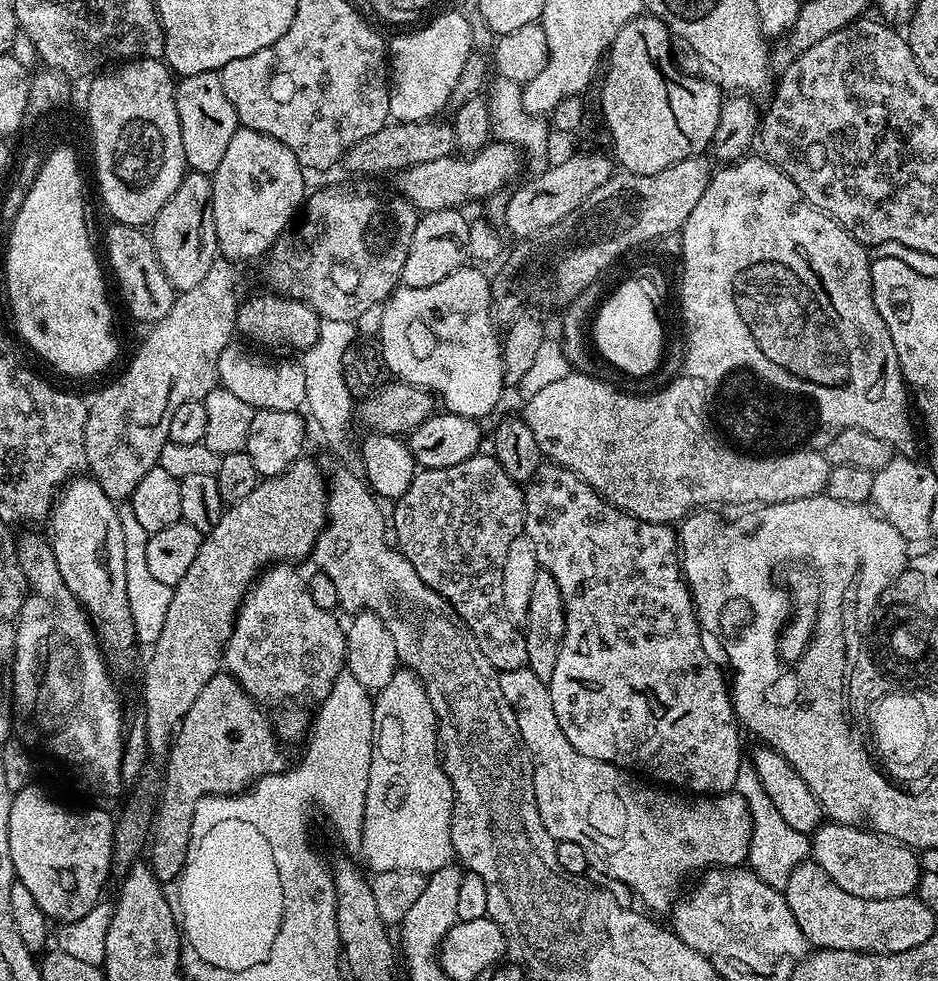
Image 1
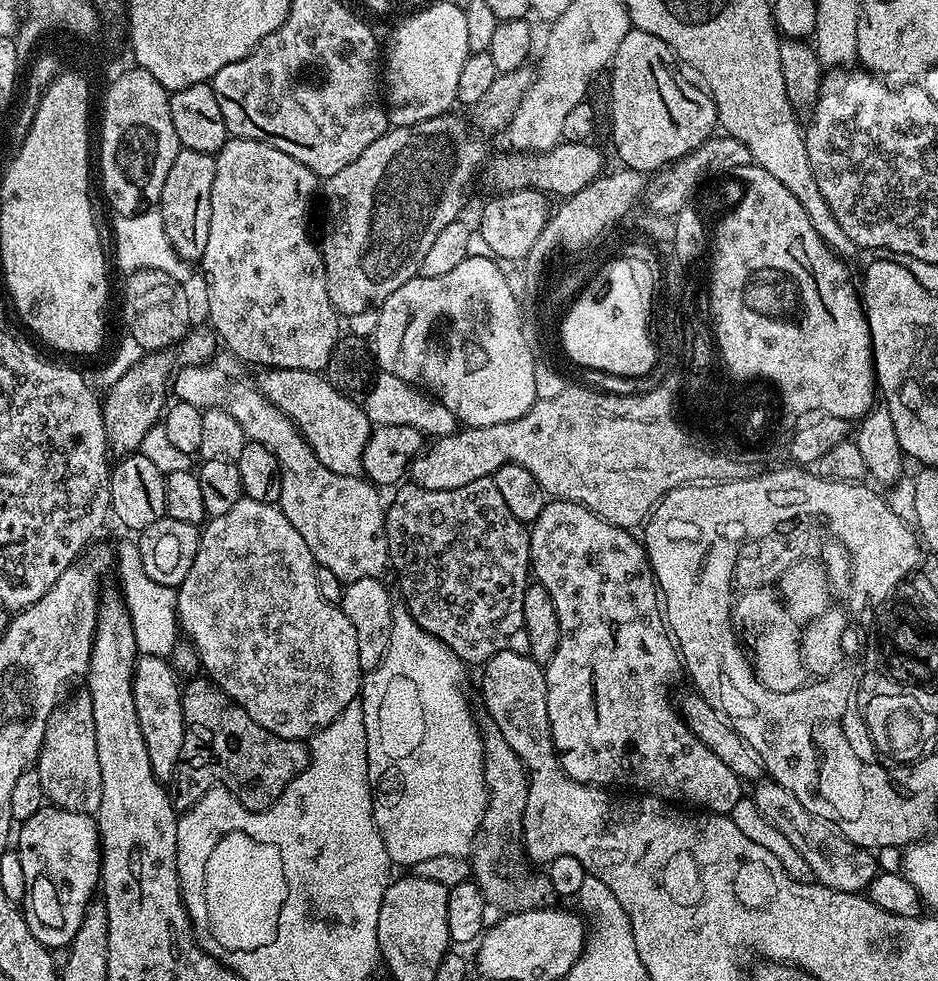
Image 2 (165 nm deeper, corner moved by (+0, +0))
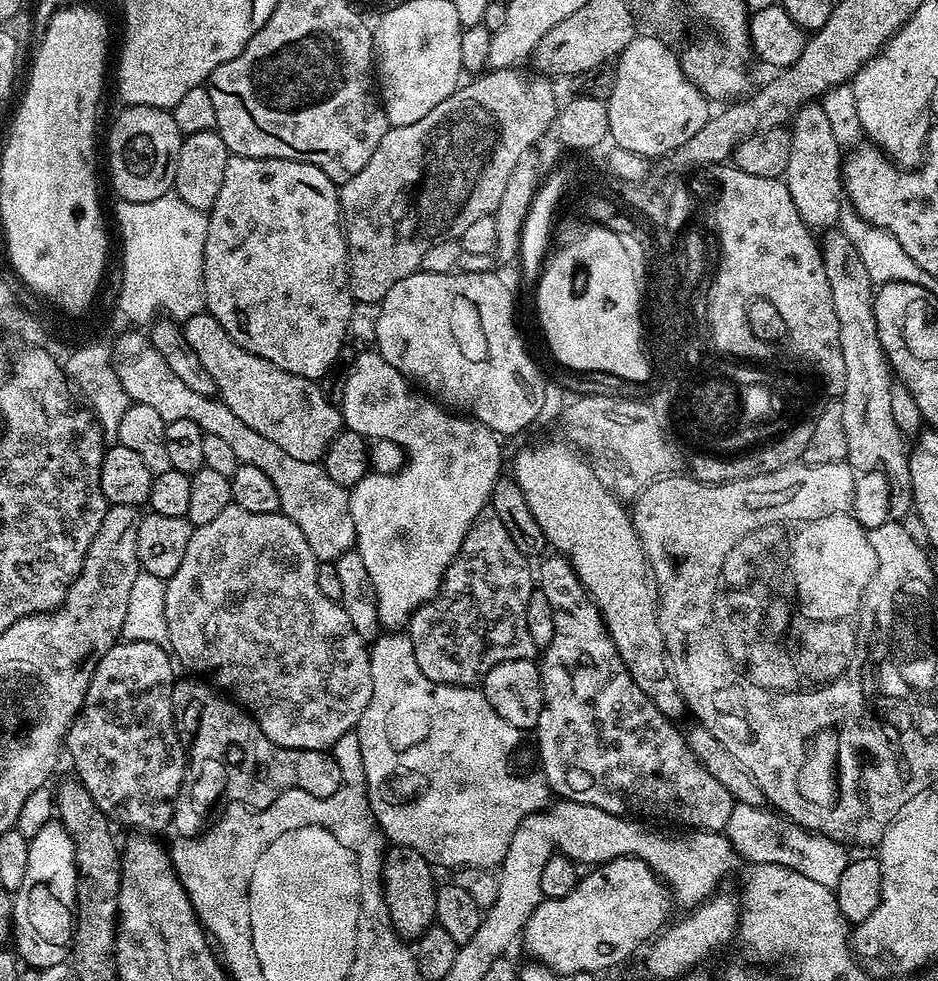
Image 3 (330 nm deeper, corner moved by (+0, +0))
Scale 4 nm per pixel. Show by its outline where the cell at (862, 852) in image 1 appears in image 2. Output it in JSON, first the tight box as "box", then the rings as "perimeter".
{"box":[750,778,878,893],"perimeter":[[[761,778],[751,785],[750,798],[754,806],[758,806],[758,814],[766,818],[776,830],[790,841],[790,846],[806,858],[812,871],[812,880],[817,884],[824,884],[839,892],[863,893],[870,886],[870,882],[876,877],[878,865],[871,851],[859,848],[854,842],[850,842],[841,834],[835,824],[818,814],[810,814],[790,790],[786,790],[771,778]]]}

